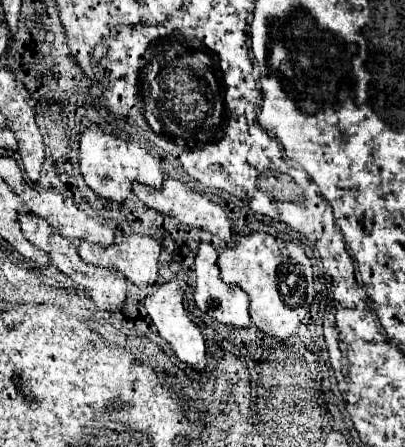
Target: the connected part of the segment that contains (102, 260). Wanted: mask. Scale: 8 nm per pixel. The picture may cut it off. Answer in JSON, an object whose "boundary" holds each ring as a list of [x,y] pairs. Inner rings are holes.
{"boundary":[[[129,234],[121,236],[113,242],[109,248],[101,248],[99,244],[89,244],[89,240],[79,242],[79,256],[93,266],[103,266],[103,268],[113,268],[121,270],[125,278],[137,286],[147,286],[157,280],[157,270],[159,270],[159,252],[161,244],[153,236],[141,236],[141,234]]]}

